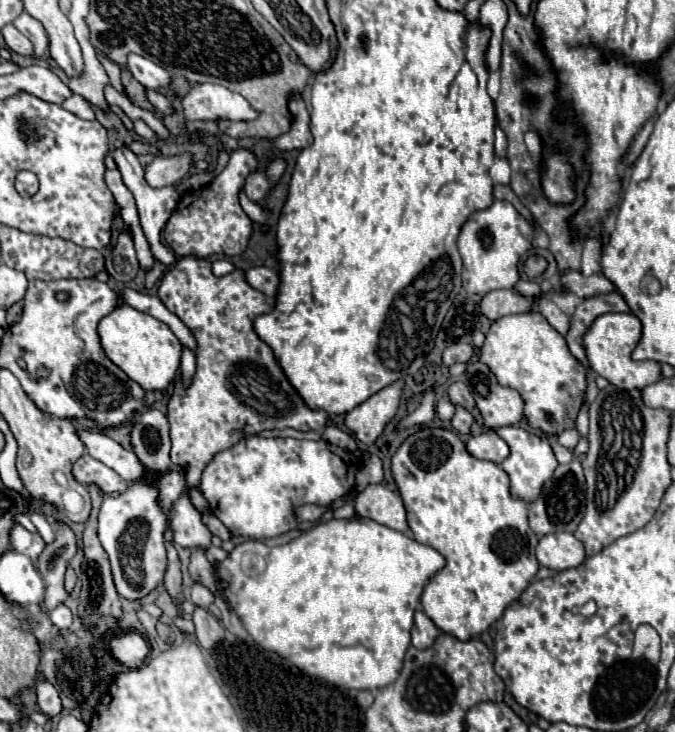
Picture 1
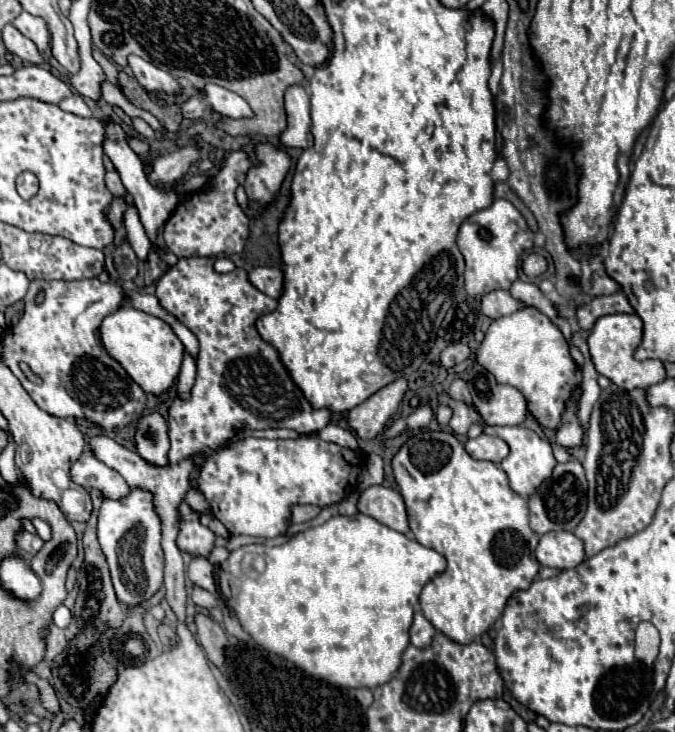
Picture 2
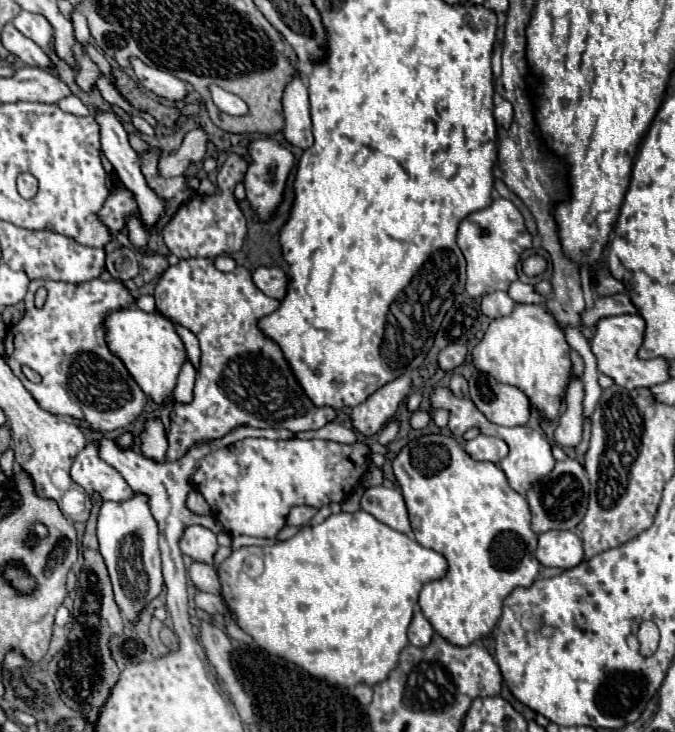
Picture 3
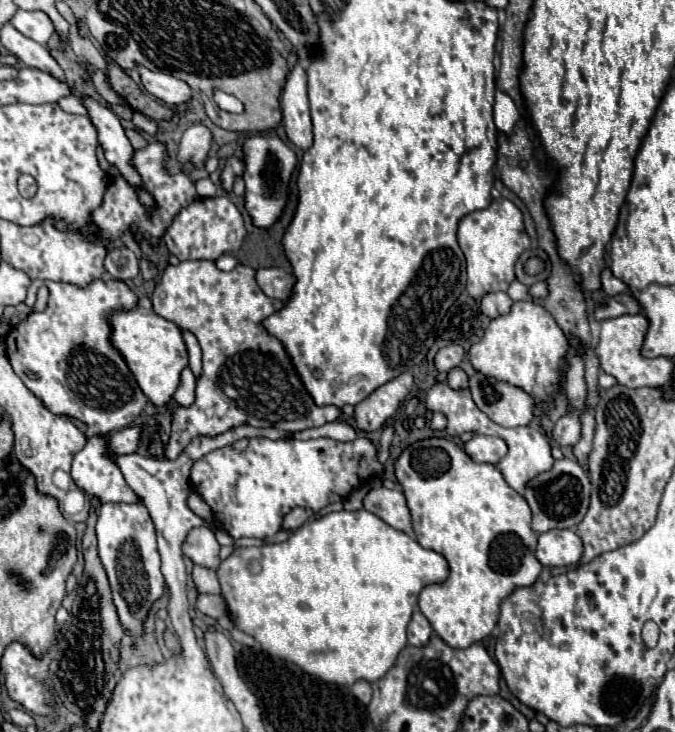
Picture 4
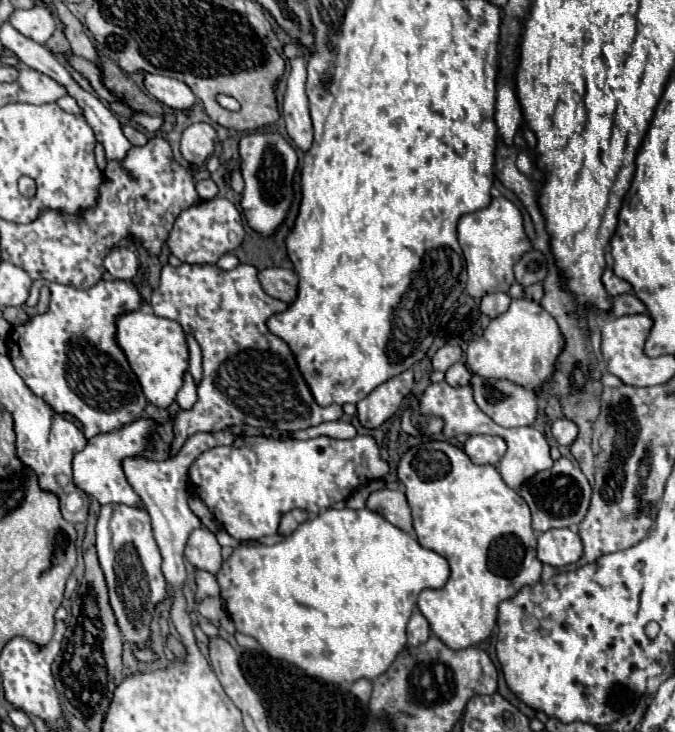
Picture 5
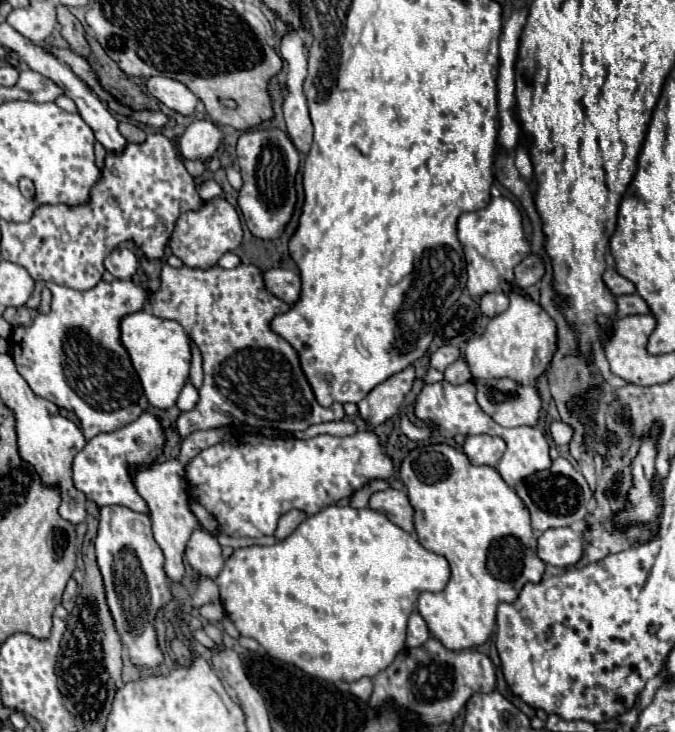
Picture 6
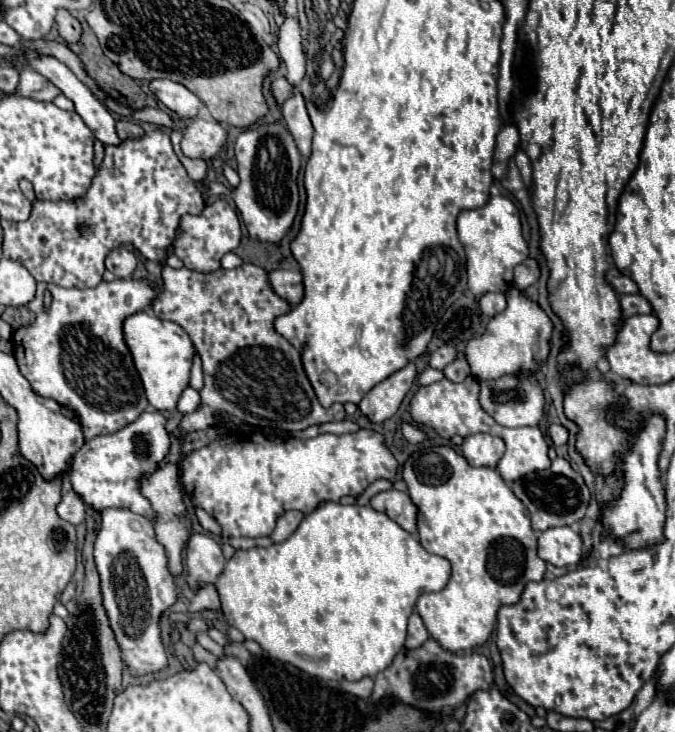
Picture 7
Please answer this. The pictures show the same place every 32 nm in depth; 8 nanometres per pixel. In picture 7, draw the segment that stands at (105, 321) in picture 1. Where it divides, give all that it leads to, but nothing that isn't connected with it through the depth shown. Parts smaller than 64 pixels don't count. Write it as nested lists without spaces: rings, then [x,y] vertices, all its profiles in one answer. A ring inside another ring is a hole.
[[[148,310],[126,318],[124,336],[128,348],[132,350],[132,358],[142,378],[148,402],[156,410],[174,410],[180,394],[188,388],[190,382],[190,368],[194,360],[194,346],[190,336],[182,330],[182,326],[176,326],[176,322],[160,320]]]

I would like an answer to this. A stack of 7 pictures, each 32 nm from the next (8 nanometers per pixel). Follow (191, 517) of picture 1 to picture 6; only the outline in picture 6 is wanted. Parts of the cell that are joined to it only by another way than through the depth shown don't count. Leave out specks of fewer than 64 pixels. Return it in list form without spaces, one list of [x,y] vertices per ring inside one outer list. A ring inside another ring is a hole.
[[[194,530],[188,546],[186,546],[186,560],[192,566],[196,576],[216,578],[224,566],[222,550],[218,540],[206,530]]]

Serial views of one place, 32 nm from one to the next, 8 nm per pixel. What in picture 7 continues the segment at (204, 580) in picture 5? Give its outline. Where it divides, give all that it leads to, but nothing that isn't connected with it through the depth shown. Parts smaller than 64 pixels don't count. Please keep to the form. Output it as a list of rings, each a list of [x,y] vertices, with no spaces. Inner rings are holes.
[[[204,586],[196,592],[194,600],[190,602],[190,608],[188,612],[190,614],[196,614],[196,612],[202,612],[202,610],[214,610],[214,612],[220,612],[220,600],[218,600],[218,592],[214,586]]]

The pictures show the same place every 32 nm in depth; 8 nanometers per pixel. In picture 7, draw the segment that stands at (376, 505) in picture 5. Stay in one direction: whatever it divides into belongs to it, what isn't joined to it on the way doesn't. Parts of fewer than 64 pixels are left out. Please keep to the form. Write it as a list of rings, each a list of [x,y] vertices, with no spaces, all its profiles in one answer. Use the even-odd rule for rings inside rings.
[[[386,490],[376,494],[370,500],[370,506],[378,512],[388,514],[394,522],[398,522],[404,530],[408,530],[410,534],[416,536],[416,516],[418,516],[418,508],[412,502],[412,498],[406,492],[400,490]]]

